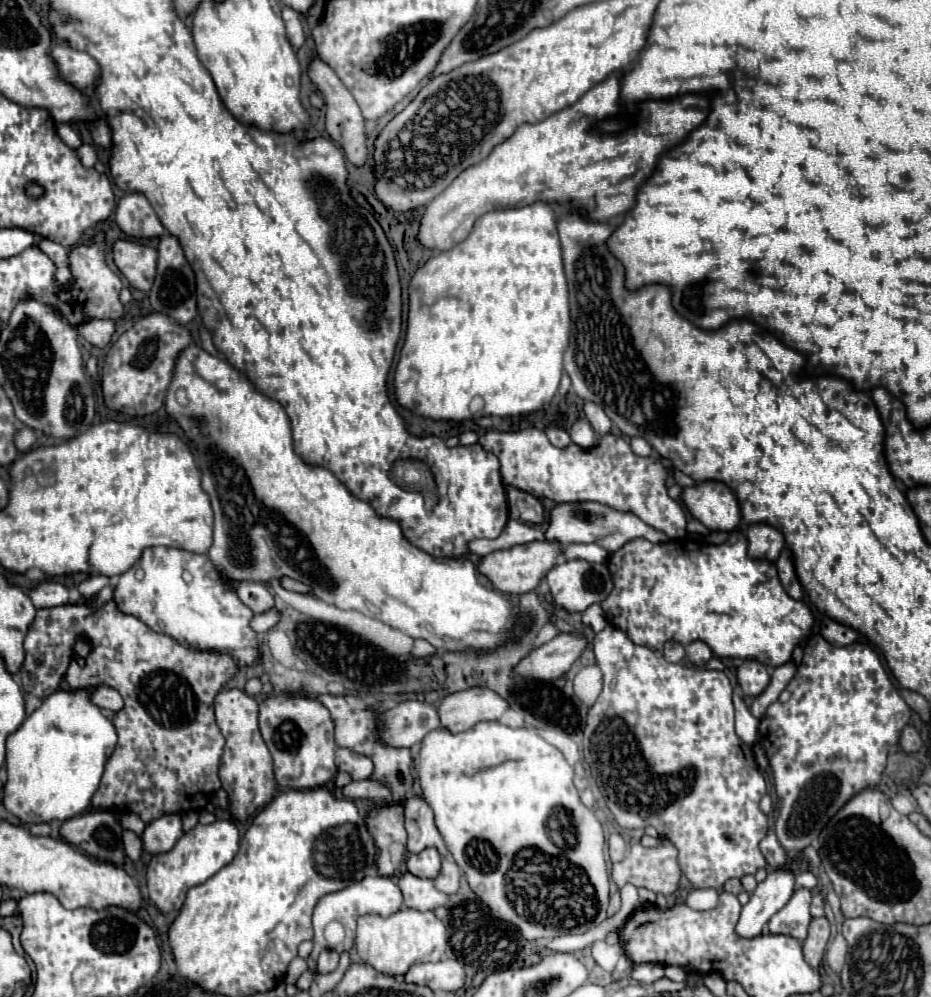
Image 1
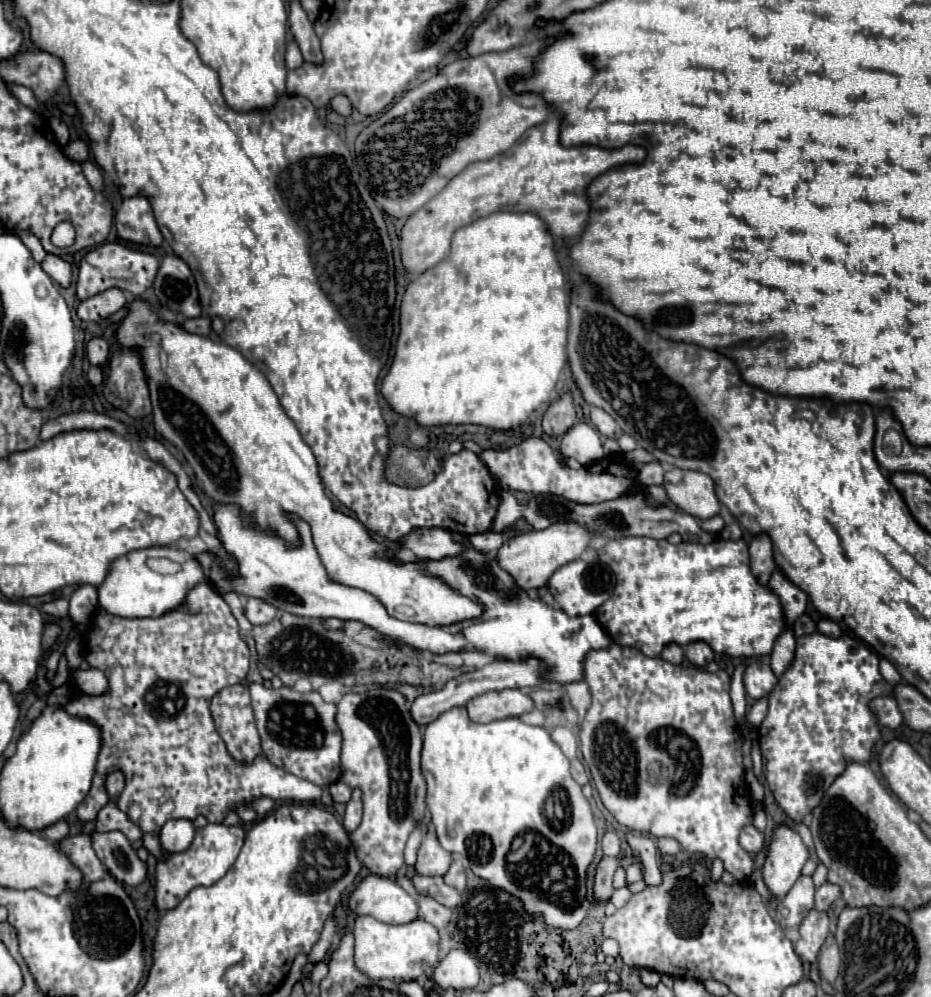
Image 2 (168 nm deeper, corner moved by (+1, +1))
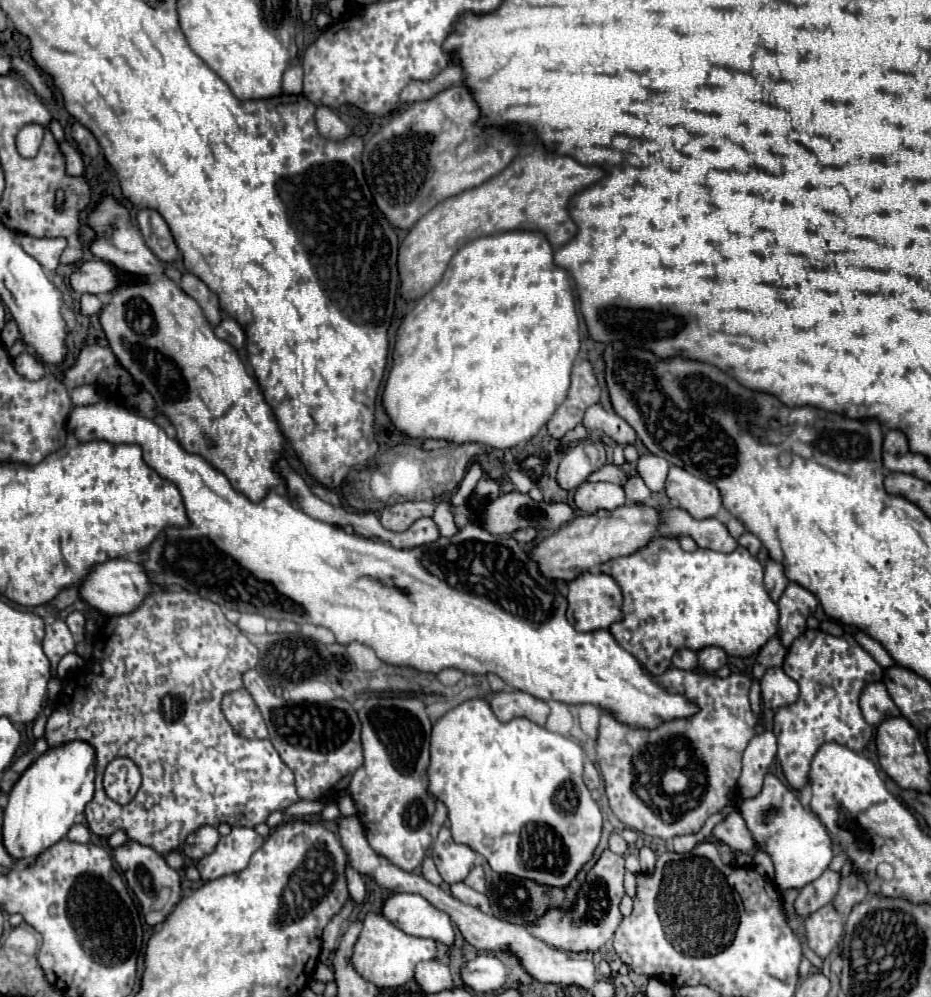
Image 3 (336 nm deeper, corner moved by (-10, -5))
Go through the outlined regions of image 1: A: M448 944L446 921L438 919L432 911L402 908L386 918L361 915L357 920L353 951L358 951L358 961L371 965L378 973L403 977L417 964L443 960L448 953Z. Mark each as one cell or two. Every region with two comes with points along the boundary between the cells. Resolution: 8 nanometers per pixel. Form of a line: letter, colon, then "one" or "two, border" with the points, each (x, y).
A: one

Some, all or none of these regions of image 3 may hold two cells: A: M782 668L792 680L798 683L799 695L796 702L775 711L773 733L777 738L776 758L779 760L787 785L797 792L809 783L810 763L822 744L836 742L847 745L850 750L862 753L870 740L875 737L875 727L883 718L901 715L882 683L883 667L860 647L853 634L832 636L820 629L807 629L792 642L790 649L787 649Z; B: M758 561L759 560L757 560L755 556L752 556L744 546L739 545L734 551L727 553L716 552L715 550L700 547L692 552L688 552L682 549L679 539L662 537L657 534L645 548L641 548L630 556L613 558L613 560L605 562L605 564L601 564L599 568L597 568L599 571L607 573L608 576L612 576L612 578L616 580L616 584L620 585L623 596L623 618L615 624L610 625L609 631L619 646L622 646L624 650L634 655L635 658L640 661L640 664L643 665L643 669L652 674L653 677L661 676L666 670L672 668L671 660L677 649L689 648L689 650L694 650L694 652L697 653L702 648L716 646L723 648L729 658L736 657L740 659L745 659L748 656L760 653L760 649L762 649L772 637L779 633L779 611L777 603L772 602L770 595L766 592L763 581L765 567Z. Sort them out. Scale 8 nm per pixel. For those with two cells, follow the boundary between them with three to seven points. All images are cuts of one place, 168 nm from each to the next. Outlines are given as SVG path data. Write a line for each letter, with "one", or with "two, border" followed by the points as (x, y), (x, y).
A: two, border (881, 681), (873, 680), (869, 682), (862, 689), (858, 699), (861, 715), (874, 727)
B: one

